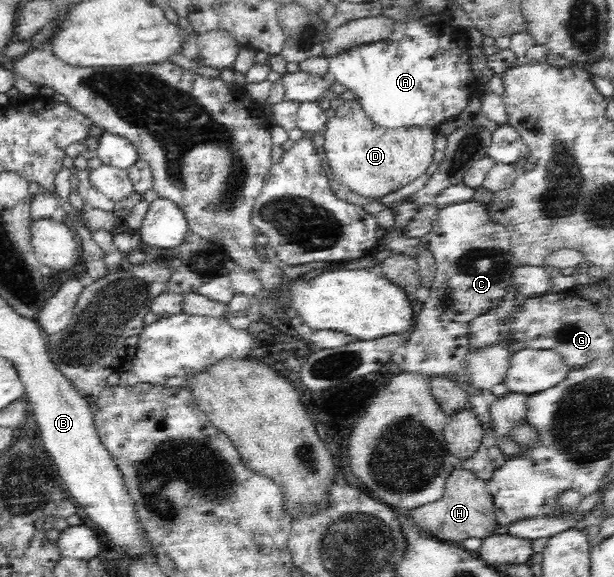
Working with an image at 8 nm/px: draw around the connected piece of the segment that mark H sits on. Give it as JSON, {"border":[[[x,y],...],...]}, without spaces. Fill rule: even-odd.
{"border":[[[452,470],[446,478],[444,493],[439,501],[413,509],[405,517],[417,524],[418,528],[442,541],[453,540],[461,543],[467,538],[484,539],[497,534],[497,522],[493,499],[487,494],[486,481],[479,480],[467,470]]]}

